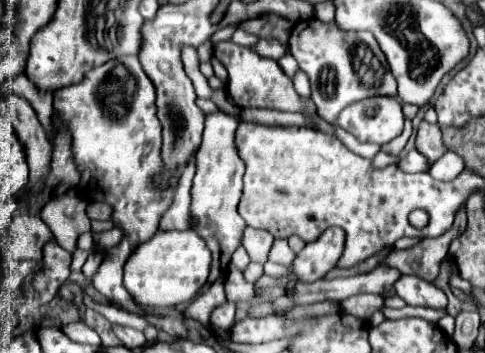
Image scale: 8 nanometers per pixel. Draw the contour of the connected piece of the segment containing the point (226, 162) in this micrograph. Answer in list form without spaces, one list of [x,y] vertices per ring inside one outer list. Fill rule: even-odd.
[[[222,111],[206,115],[202,143],[194,155],[196,175],[192,185],[190,215],[198,219],[196,231],[200,233],[202,239],[206,239],[206,245],[212,251],[212,277],[208,283],[216,281],[220,275],[226,273],[230,257],[240,247],[242,233],[246,229],[244,219],[238,215],[238,201],[242,197],[244,161],[240,159],[236,141],[234,141],[236,127],[238,127],[238,121],[232,115],[226,115]]]

